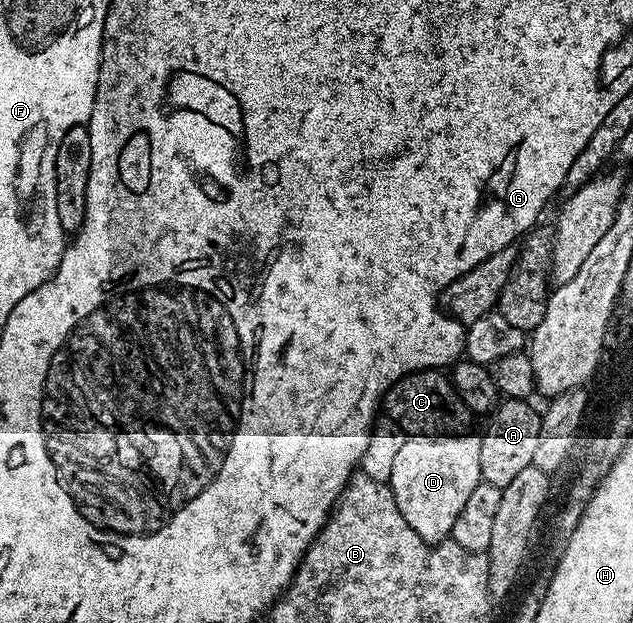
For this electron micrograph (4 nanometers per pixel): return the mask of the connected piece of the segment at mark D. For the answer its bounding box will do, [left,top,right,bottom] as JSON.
[390,434,483,544]

